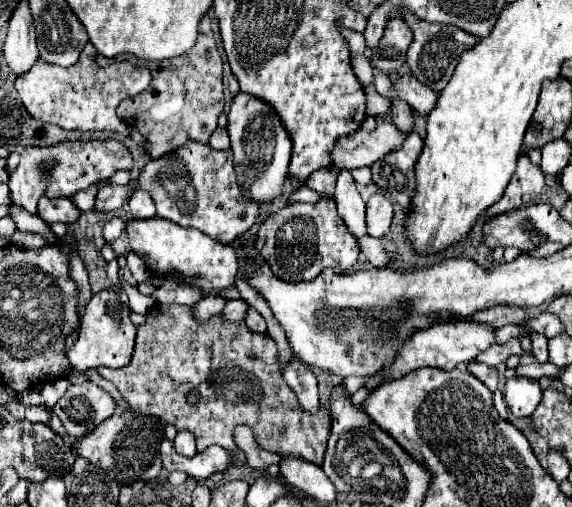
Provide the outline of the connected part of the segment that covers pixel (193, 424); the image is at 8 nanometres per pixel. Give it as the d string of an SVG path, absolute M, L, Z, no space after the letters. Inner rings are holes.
M154 305L146 317L146 323L138 327L136 347L132 359L126 367L110 369L98 367L98 373L112 381L128 407L138 413L148 413L160 417L162 421L174 425L178 431L192 431L196 437L198 451L204 451L210 445L218 445L232 455L232 467L246 465L246 453L234 441L234 429L238 425L248 425L254 431L258 447L280 453L284 457L294 457L302 461L310 461L314 465L322 465L326 441L330 435L330 415L320 409L318 415L306 415L302 407L298 407L298 399L294 391L284 383L282 373L276 365L276 343L270 335L254 333L248 329L246 321L222 321L220 317L212 317L208 323L198 323L192 317L192 309L188 305ZM250 355L256 355L256 361L250 361ZM190 389L198 389L202 399L198 407L190 407L186 403L186 393Z

